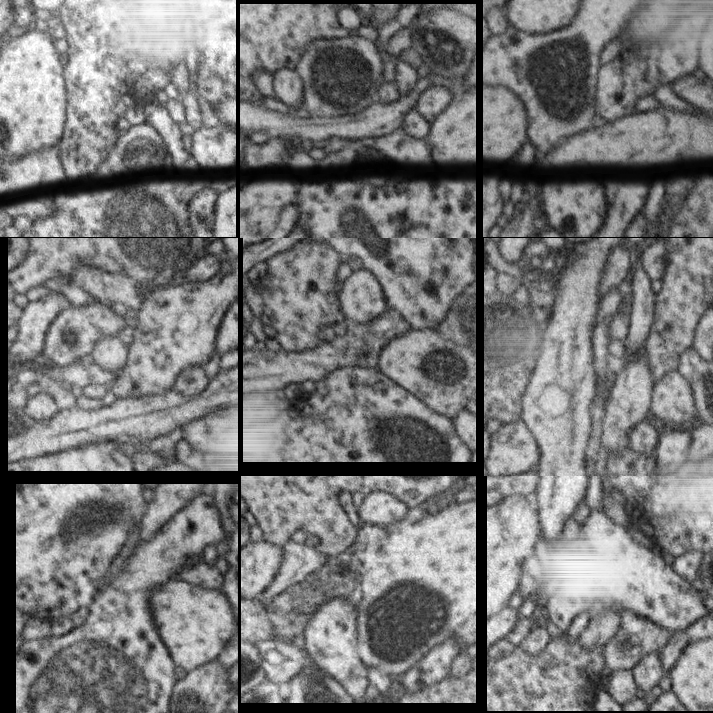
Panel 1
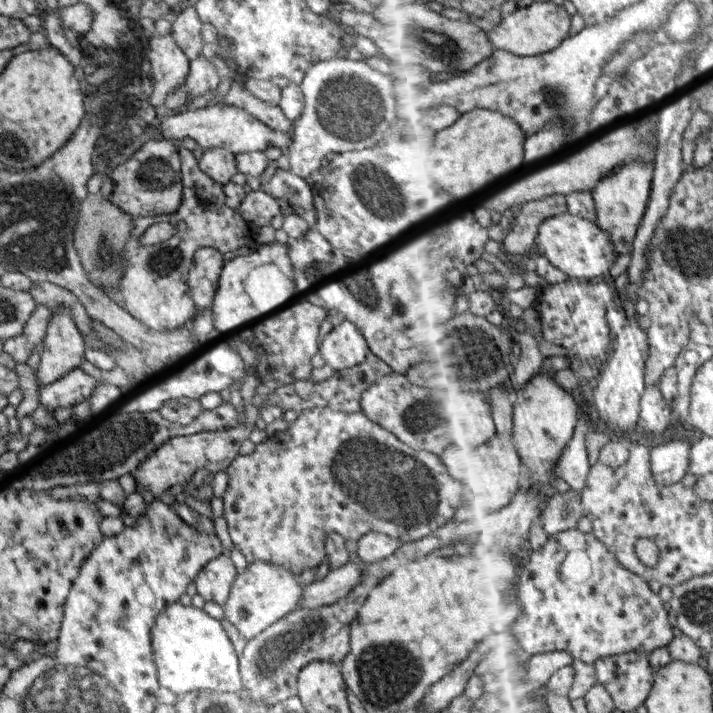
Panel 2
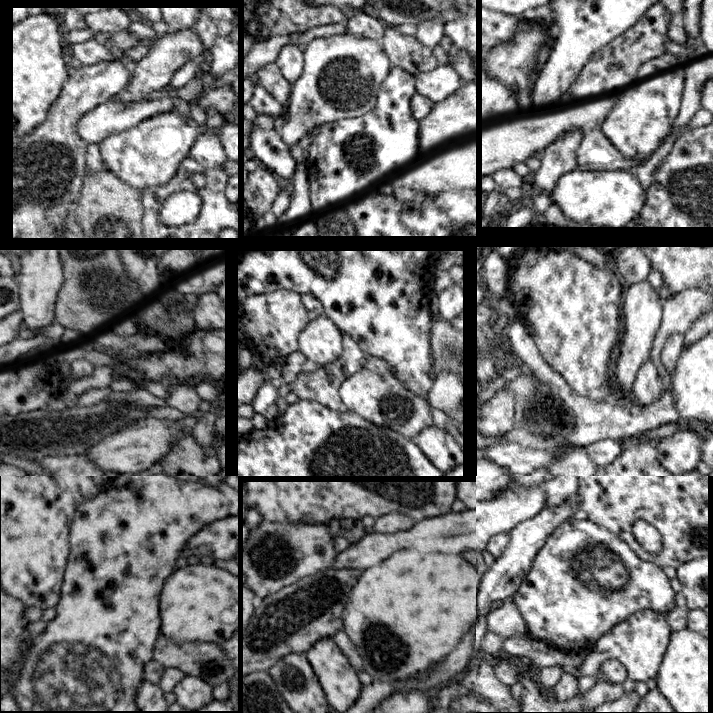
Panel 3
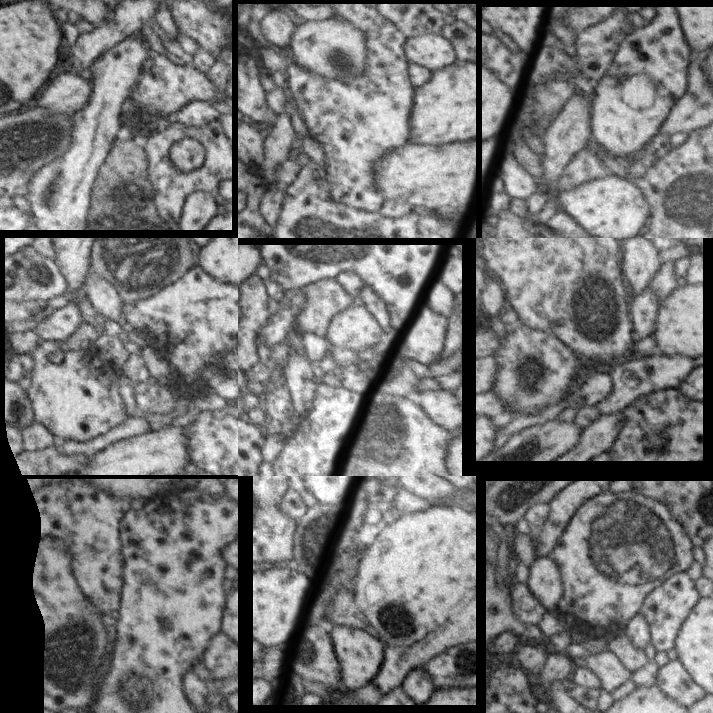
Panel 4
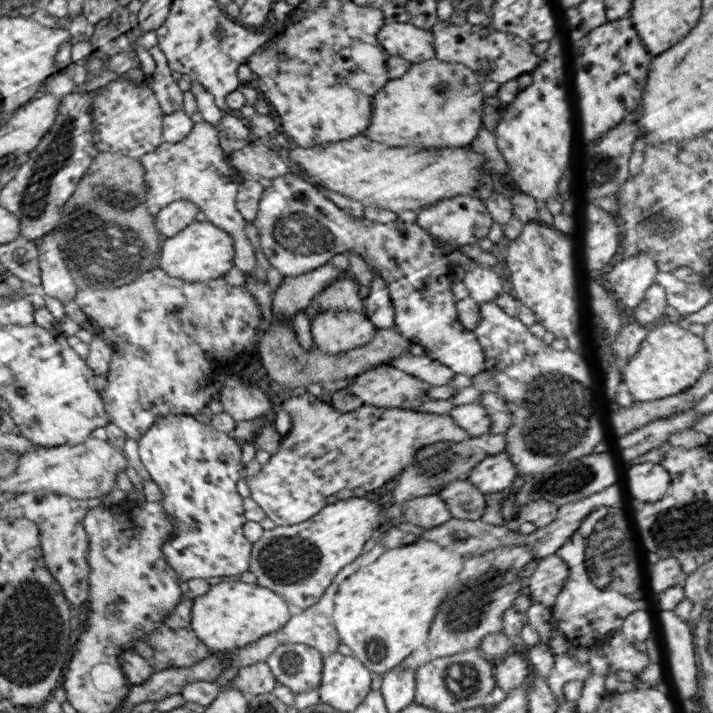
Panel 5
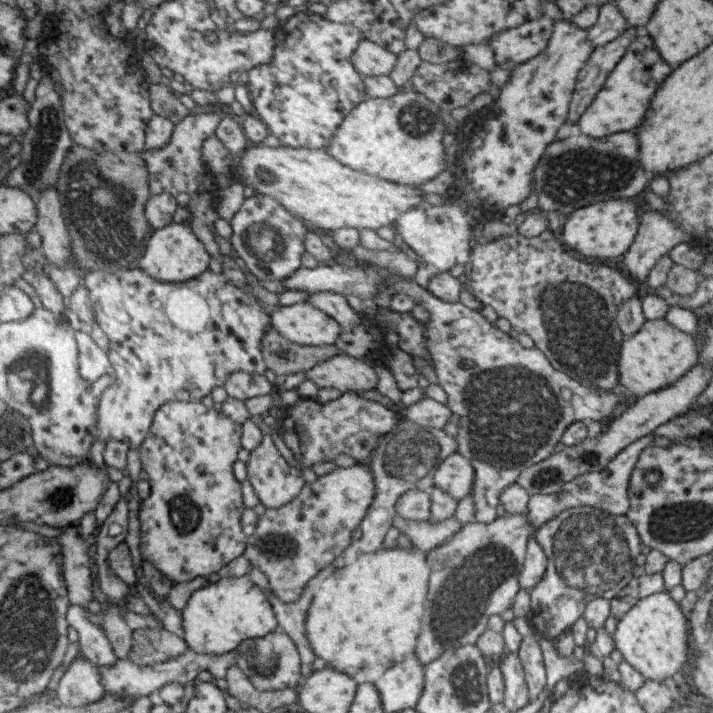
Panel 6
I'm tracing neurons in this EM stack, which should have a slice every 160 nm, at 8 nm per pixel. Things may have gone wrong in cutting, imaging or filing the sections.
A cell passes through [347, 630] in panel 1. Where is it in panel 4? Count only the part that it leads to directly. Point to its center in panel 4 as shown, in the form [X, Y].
[362, 654]

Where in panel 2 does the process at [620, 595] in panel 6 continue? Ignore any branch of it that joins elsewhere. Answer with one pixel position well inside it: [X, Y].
[627, 677]

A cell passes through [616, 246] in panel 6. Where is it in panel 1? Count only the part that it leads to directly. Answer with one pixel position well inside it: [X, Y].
[570, 200]

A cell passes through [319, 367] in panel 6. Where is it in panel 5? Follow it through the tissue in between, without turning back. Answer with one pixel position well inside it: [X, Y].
[385, 386]

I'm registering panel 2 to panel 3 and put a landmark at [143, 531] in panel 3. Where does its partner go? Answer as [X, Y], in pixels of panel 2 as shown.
[138, 570]

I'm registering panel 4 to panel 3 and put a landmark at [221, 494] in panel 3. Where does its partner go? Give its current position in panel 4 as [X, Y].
[273, 496]

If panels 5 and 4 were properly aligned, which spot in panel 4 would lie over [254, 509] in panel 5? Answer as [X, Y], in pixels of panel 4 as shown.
[304, 477]

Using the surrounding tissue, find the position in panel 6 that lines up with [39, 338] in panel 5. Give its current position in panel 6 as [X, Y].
[52, 341]

